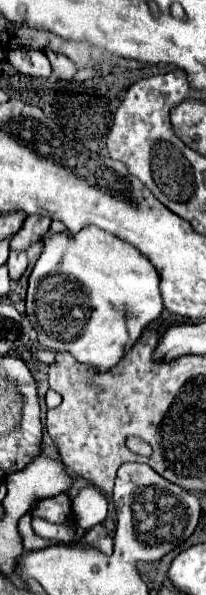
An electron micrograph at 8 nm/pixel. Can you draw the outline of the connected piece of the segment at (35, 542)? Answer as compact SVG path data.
M30 510L18 520L18 532L20 532L20 538L22 538L22 544L24 544L24 552L34 552L34 550L42 550L50 544L60 544L60 542L52 542L52 540L44 540L40 538L38 534L34 534L32 526L30 526Z

